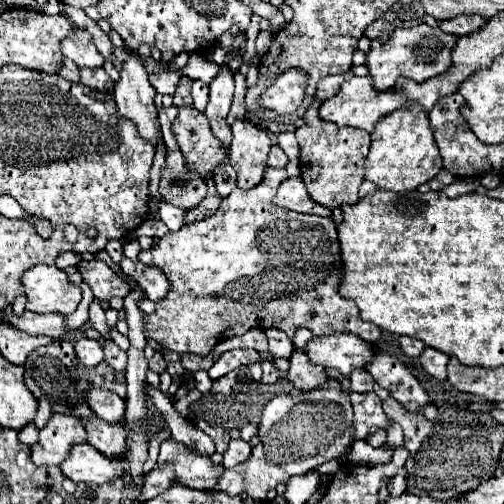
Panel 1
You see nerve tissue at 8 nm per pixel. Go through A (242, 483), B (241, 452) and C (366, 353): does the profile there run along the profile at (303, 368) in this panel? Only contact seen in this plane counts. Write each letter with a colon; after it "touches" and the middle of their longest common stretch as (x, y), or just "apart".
A: touches (314, 387)
B: apart
C: touches (311, 360)

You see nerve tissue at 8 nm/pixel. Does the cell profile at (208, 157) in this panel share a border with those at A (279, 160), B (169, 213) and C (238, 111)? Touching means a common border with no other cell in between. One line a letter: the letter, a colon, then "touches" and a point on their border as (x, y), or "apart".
A: apart
B: apart
C: apart

